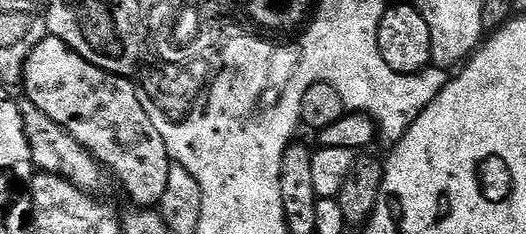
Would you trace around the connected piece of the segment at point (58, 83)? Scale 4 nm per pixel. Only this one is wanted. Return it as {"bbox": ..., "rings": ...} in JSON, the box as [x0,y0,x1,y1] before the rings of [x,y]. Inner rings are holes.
{"bbox":[21,37,173,208],"rings":[[[46,37],[29,52],[29,60],[25,60],[21,90],[24,90],[26,101],[37,104],[49,120],[57,120],[77,144],[81,144],[99,161],[104,171],[109,172],[123,185],[123,190],[135,201],[139,208],[158,207],[165,196],[165,187],[169,184],[169,172],[173,165],[171,157],[167,155],[165,140],[161,140],[161,132],[157,132],[153,120],[149,120],[149,112],[141,108],[139,86],[131,83],[130,77],[122,74],[110,74],[85,60],[65,40]]]}

